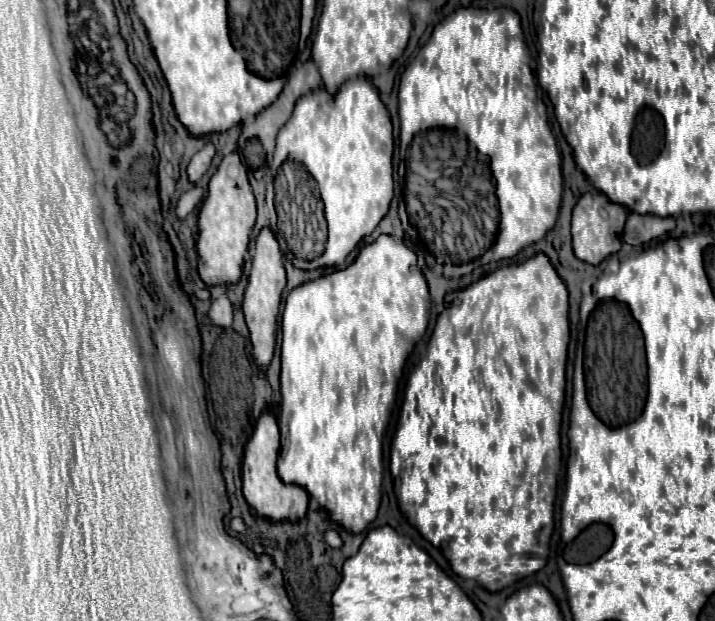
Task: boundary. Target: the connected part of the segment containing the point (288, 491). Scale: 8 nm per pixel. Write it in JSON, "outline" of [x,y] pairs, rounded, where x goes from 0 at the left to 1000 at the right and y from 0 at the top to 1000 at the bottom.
{"outline":[[[371,663],[357,686],[357,696],[343,721],[340,734],[340,799],[351,821],[359,824],[365,834],[376,834],[382,841],[415,841],[418,834],[427,831],[429,824],[429,808],[432,799],[421,783],[413,779],[396,779],[387,767],[385,744],[387,744],[387,728],[390,728],[390,686],[382,667]]]}

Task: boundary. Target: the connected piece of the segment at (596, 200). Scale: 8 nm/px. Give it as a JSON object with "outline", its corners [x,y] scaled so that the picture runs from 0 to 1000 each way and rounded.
{"outline":[[[821,309],[810,319],[810,325],[801,335],[801,361],[799,361],[799,380],[801,380],[801,406],[810,419],[821,425],[841,425],[852,409],[860,409],[869,399],[869,374],[877,354],[877,338],[866,329],[855,329],[846,312],[841,309]]]}

